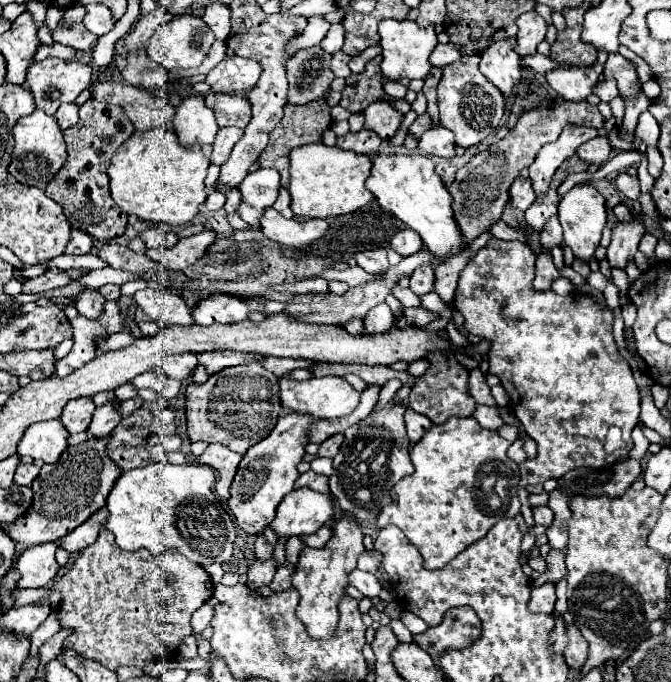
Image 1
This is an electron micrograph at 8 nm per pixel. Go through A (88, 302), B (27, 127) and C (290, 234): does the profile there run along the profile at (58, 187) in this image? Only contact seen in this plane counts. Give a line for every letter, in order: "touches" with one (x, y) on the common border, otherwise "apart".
A: apart
B: touches (64, 163)
C: apart

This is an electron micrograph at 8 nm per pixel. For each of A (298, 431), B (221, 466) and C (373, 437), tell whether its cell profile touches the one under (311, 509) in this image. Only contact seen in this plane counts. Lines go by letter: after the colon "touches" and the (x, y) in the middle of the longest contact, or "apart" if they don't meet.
A: touches (278, 505)
B: apart
C: touches (334, 501)

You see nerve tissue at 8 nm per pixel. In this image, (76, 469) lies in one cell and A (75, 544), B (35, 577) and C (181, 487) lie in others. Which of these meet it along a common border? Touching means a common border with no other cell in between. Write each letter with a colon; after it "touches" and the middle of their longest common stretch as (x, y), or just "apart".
A: touches (80, 524)
B: touches (38, 544)
C: touches (111, 488)

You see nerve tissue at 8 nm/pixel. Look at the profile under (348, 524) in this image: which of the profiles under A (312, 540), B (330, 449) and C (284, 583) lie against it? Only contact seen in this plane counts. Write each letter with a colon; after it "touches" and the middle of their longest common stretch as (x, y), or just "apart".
A: touches (321, 546)
B: apart
C: touches (292, 575)

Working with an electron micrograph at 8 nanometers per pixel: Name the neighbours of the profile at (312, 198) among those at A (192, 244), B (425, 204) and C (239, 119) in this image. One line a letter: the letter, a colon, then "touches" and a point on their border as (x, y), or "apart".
A: apart
B: touches (368, 177)
C: apart

